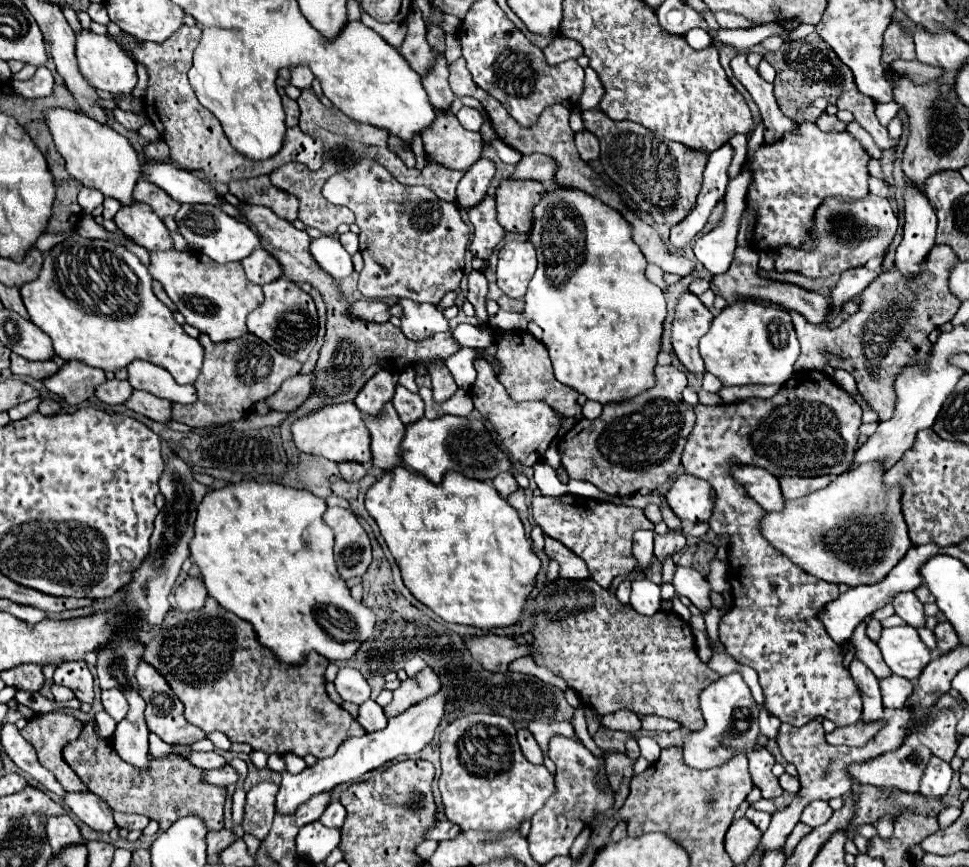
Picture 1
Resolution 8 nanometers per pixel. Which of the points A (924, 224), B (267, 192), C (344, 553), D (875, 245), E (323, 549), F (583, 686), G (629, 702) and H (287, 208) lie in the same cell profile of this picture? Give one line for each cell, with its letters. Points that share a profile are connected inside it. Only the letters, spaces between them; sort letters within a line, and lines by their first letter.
A
B H
C
D
E
F G

